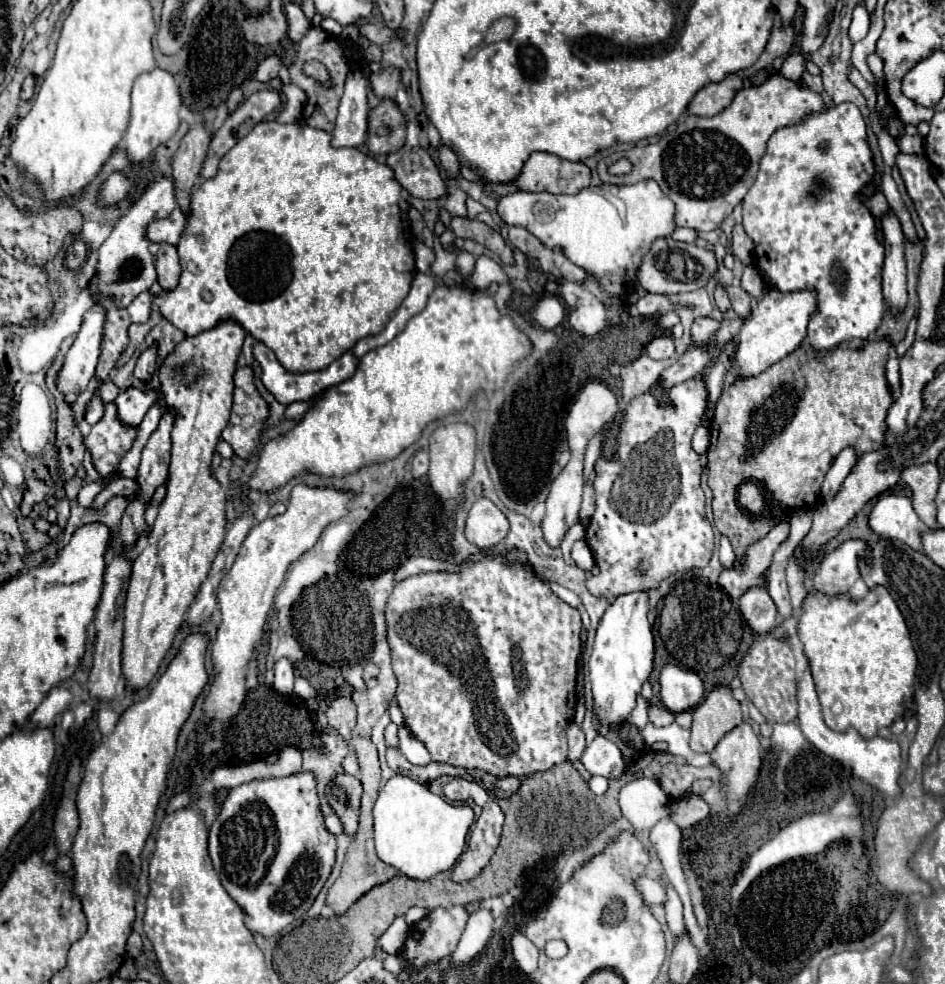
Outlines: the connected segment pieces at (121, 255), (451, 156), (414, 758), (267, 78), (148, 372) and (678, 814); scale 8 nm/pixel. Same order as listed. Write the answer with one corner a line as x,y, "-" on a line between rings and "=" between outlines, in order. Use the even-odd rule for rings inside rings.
157,178
131,206
131,210
119,218
113,228
109,238
101,244
97,250
97,264
95,264
95,274
97,274
97,290
99,296
95,298
97,302
113,302
117,308
127,308
141,292
151,290
151,286
157,280
155,272
155,256
151,254
151,242
147,238
147,224
157,220
157,218
167,218
171,210
175,208
175,186
171,178
=
441,145
439,160
441,167
446,170
451,177
460,175
461,164
459,164
455,152
453,152
450,148
=
399,726
399,750
401,754
417,766
425,766
431,762
431,754
427,752
427,748
407,730
407,726
=
271,56
271,58
265,58
259,66
257,66
257,72
255,72
255,80
259,82
265,82
269,84
281,70
281,58
279,56
=
147,348
147,350
139,356
139,360
137,360
137,366
135,366
135,378
141,380
143,384
147,384
147,382
151,380
153,372
155,372
155,356
157,356
155,348
=
689,794
689,796
681,798
679,802
671,804
671,820
679,828
693,828
707,816
709,816
707,802
695,794

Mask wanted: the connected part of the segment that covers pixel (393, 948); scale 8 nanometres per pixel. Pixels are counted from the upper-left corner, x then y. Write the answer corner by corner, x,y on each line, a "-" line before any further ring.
403,916
395,918
393,924
387,928
387,932
383,934
383,950
385,950
387,954
397,954
397,952
401,952
403,942
405,942
405,938
407,938
407,930
409,930
409,926
407,926
405,918
403,918

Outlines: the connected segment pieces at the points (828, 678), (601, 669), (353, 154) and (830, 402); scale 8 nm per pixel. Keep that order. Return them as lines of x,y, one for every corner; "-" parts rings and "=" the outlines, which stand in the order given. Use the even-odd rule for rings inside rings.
875,586
861,600
853,600
849,594
825,596
823,592
809,592
803,598
803,614
799,616
797,636
803,644
805,658
809,660
825,724
831,730
843,732
853,726
863,738
873,738
879,728
891,726
905,710
907,698
913,696
917,654
913,650
905,618
887,588
=
633,592
613,600
599,622
589,660
589,676
593,684
593,706
605,728
615,730
629,720
637,694
653,670
653,634
647,622
647,612
647,592
=
259,122
245,138
241,138
219,162
219,170
213,178
205,180
193,194
189,204
189,218
187,218
187,250
181,254
181,282
171,292
161,292
161,296
153,298
153,304
159,312
187,336
201,334
219,322
235,320
247,334
255,340
267,344
275,358
291,370
293,374
301,374
307,370
323,370
335,358
341,358
347,350
355,346
357,340
379,334
387,320
397,310
399,302
407,296
411,288
411,280
415,276
415,260
413,260
413,246
411,246
411,226
409,226
409,204
403,196
403,188
393,176
393,170
387,164
379,164
371,156
359,152
357,148
333,148
331,134
319,128
311,128
299,122
293,124
279,124
279,122
-
235,272
235,288
231,286
229,274
=
877,340
867,342
863,348
855,350
843,350
837,348
831,352
831,356
817,360
811,352
797,350
791,352
787,358
777,362
775,366
767,368
763,374
747,380
733,382
725,394
721,394
717,408
715,408
715,420
711,426
711,444
707,450
707,466
709,466
709,488
713,490
713,518
717,530
727,536
733,544
733,550
743,562
743,554
747,552
747,546
751,542
757,542
759,538
765,538
769,530
779,522
773,516
759,516
745,512
737,502
737,488
743,482
755,480
763,486
763,490
769,494
767,502
773,508
785,506
791,510
809,510
821,502
821,484
831,468
835,456
843,448
855,448
857,456
863,456
871,450
879,450
881,442
885,438
885,418
893,404
893,396
889,392
883,366
887,360
891,344
889,340

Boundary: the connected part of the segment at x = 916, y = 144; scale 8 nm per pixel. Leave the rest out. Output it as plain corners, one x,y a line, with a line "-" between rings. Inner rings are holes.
904,135
895,139
900,151
907,154
922,154
924,153
924,139
919,136

